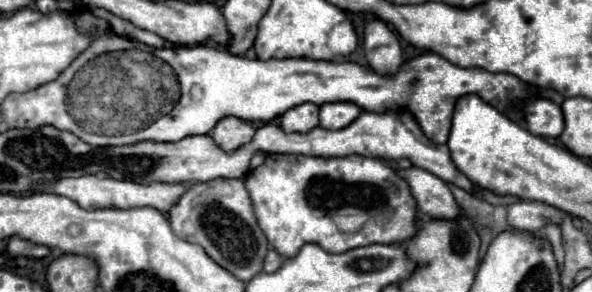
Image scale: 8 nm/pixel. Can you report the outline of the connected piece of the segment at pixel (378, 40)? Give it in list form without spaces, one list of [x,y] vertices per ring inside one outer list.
[[[374,18],[364,28],[364,58],[368,66],[384,78],[396,76],[402,66],[402,50],[400,42],[388,24],[380,18]]]

